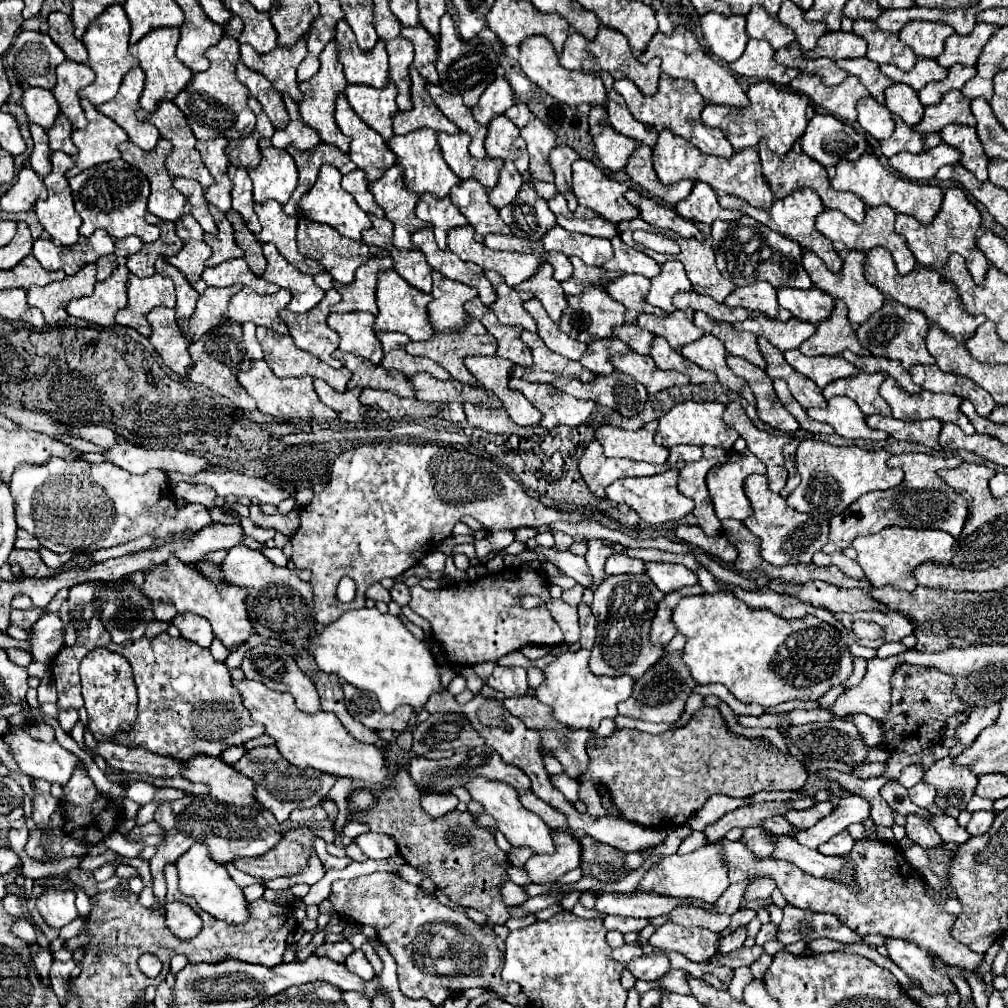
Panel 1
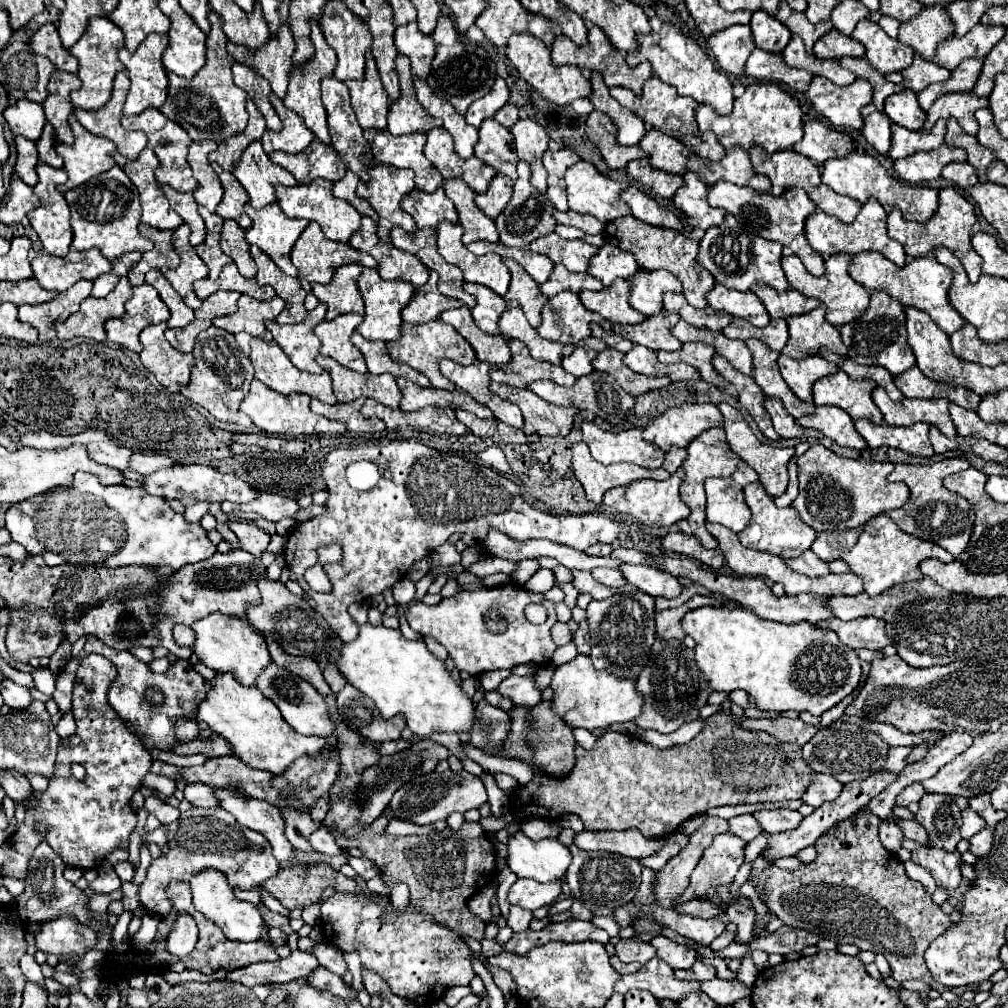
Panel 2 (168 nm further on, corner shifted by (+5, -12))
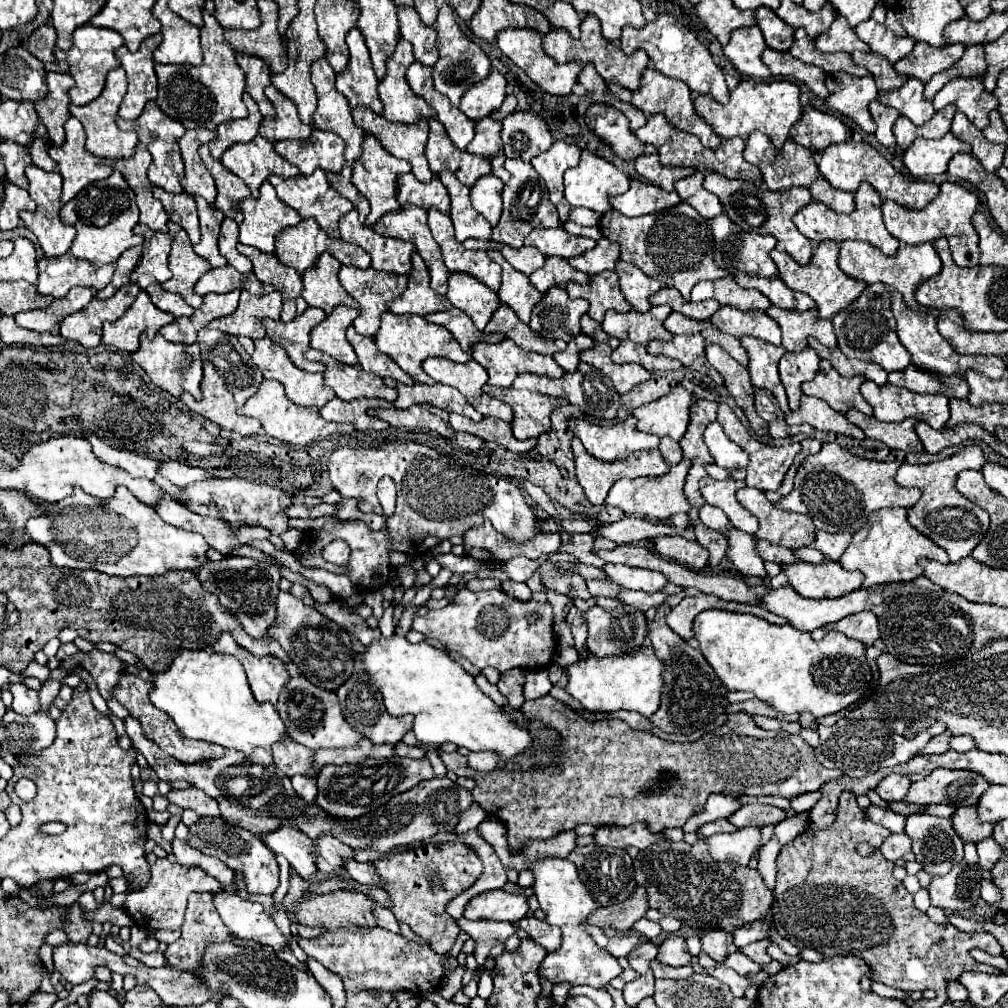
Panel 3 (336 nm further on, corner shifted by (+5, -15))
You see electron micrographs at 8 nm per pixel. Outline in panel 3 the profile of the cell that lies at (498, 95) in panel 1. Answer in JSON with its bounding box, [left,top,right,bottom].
[458,71,506,121]

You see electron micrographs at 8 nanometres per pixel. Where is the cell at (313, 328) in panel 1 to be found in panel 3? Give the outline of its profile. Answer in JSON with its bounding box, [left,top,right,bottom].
[262,307,326,373]

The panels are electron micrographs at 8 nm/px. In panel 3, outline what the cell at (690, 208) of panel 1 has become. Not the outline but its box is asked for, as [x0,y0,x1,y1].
[676,171,724,219]

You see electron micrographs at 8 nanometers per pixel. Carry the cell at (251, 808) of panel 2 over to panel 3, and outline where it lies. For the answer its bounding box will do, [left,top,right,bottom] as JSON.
[262,827,318,879]

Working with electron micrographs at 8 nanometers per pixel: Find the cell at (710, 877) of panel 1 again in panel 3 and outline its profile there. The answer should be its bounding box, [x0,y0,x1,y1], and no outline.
[708,827,762,865]

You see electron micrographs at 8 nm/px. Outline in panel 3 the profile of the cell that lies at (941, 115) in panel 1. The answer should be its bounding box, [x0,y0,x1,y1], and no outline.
[934,77,998,129]

